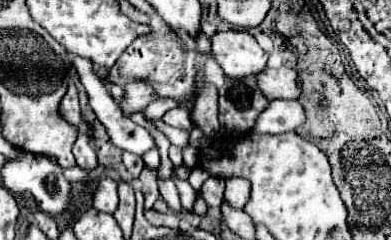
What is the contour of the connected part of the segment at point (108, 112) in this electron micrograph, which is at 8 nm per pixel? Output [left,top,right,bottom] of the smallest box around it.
[73,56,155,156]

